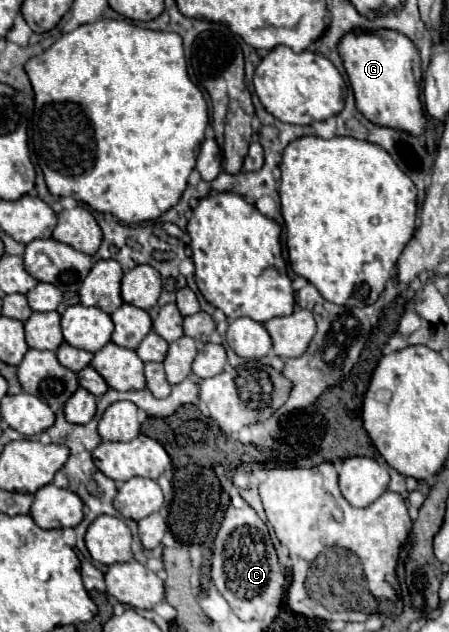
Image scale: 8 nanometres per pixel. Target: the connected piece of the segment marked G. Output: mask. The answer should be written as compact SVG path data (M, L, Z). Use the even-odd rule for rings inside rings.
M353 31L347 33L341 43L339 43L339 55L343 59L343 65L349 75L349 83L355 93L355 103L357 109L373 121L373 125L389 125L391 129L401 129L413 135L423 135L425 133L425 113L423 105L419 99L419 83L421 83L421 69L419 69L419 51L417 47L401 33L391 33L389 39L383 39L381 33L363 33L363 31Z

